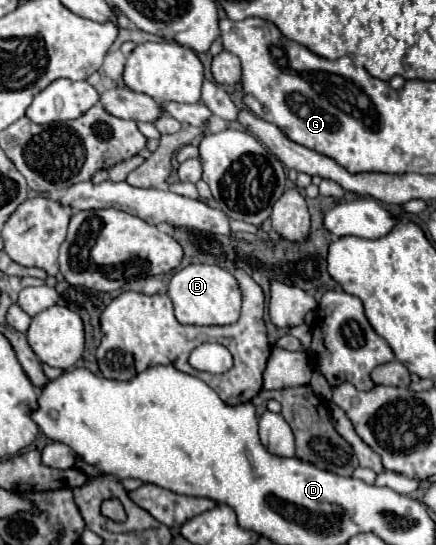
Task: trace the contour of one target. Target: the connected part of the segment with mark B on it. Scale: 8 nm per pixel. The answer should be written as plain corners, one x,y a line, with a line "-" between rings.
190,264
176,272
168,286
168,296
174,302
176,320
180,324
196,324
196,326
214,326
214,324
234,324
240,316
240,290
236,278
216,266
216,264

